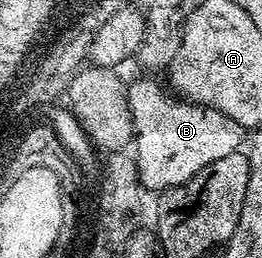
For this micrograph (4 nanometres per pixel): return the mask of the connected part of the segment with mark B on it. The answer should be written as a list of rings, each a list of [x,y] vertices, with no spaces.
[[[143,78],[140,82],[135,83],[132,81],[127,87],[127,100],[135,129],[133,135],[135,165],[142,167],[143,178],[146,178],[148,186],[154,187],[159,192],[185,184],[194,174],[201,172],[201,168],[205,168],[205,164],[213,164],[213,160],[221,160],[221,156],[236,153],[244,145],[245,130],[244,127],[237,124],[237,120],[233,120],[209,106],[197,106],[186,100],[170,102],[163,95],[162,88],[151,78]]]

